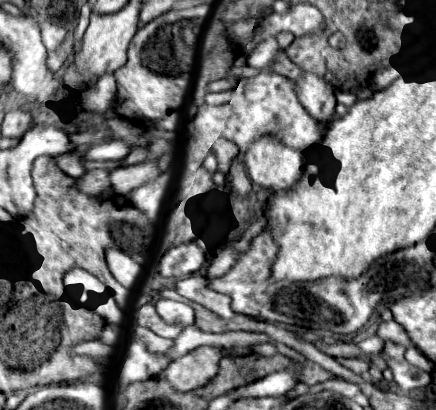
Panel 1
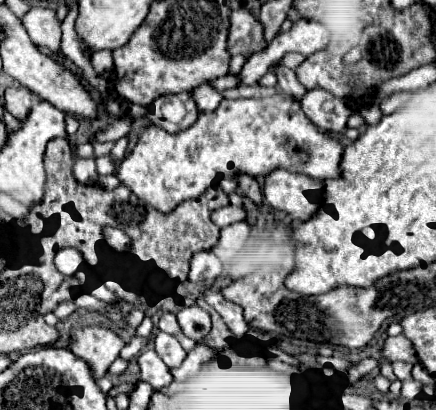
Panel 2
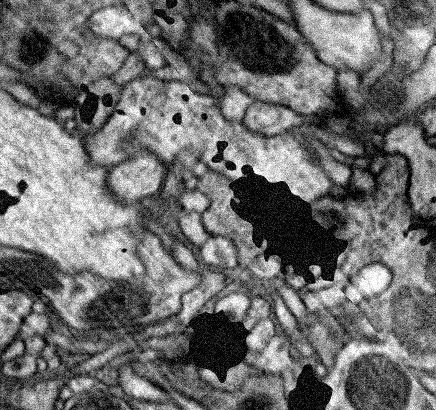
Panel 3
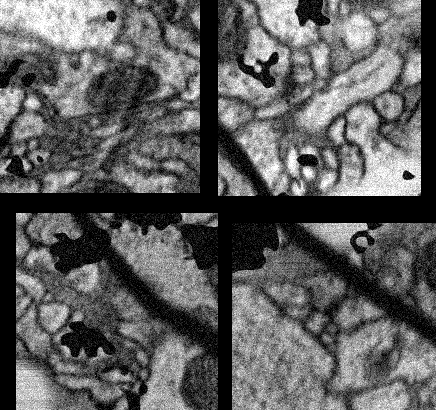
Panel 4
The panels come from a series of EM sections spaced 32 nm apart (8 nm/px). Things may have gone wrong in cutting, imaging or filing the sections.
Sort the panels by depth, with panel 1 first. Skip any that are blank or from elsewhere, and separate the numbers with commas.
1, 3, 2, 4

